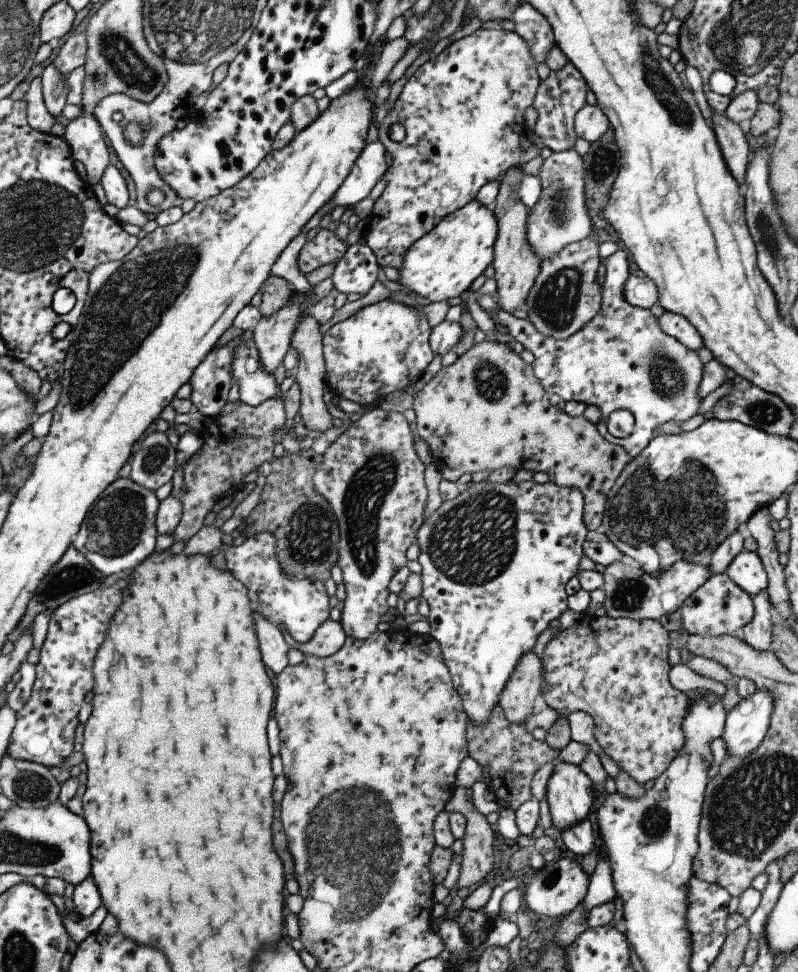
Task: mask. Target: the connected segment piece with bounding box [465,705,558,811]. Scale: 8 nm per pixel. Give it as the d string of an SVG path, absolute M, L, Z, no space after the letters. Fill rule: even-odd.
M495 706L487 718L487 722L483 722L482 725L477 726L473 722L468 721L466 723L465 741L468 743L466 750L468 757L475 760L481 769L487 770L487 774L490 775L490 782L487 782L487 790L491 794L495 795L495 799L498 800L498 806L515 811L517 806L523 804L527 800L532 798L530 783L534 773L547 762L551 762L557 757L558 752L551 749L544 741L534 740L531 734L527 733L524 726L525 722L521 724L511 724L507 722L506 718L502 715L499 706Z

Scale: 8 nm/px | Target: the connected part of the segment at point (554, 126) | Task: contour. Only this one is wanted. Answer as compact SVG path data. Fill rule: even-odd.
M569 62L555 72L550 71L545 80L540 80L532 102L537 111L537 122L529 134L531 143L538 149L547 148L552 152L573 149L576 140L573 118L586 104L587 90L581 74Z

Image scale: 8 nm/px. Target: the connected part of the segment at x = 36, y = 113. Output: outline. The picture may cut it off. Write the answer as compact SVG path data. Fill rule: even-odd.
M33 78L29 84L29 90L25 93L23 100L26 108L26 122L31 126L32 130L37 132L49 133L51 126L54 124L54 118L49 116L49 112L45 109L42 93L41 78Z

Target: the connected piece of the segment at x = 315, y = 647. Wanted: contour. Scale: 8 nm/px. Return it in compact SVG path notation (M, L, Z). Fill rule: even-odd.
M328 619L319 626L308 642L299 644L296 643L287 632L285 628L278 624L276 628L281 632L285 644L288 648L295 648L304 655L312 655L315 657L327 657L339 650L341 644L345 641L346 635L339 622L333 622Z

